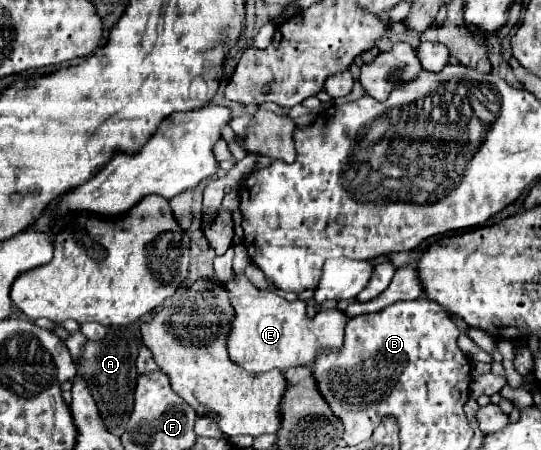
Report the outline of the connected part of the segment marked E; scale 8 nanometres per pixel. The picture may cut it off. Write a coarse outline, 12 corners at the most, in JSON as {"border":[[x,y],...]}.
{"border":[[222,283],[234,305],[228,353],[262,373],[340,347],[348,317]]}

